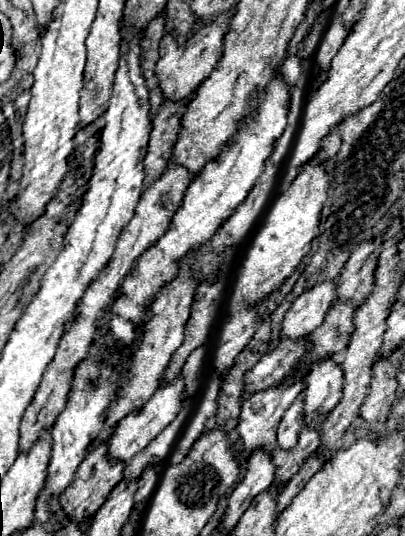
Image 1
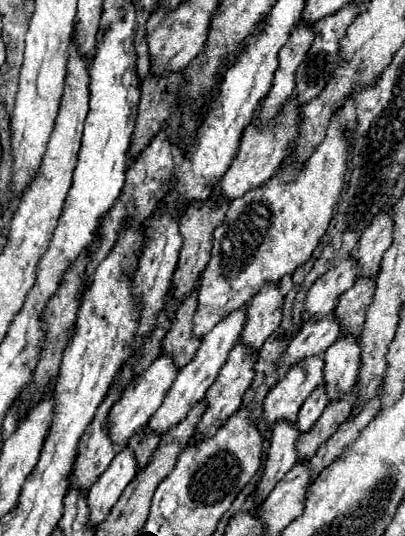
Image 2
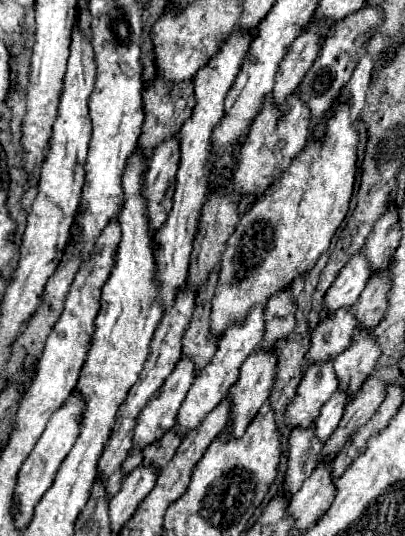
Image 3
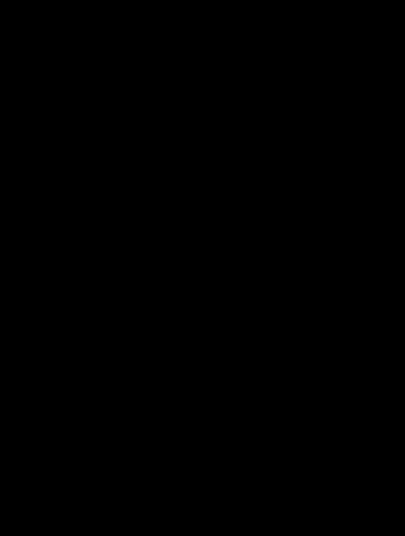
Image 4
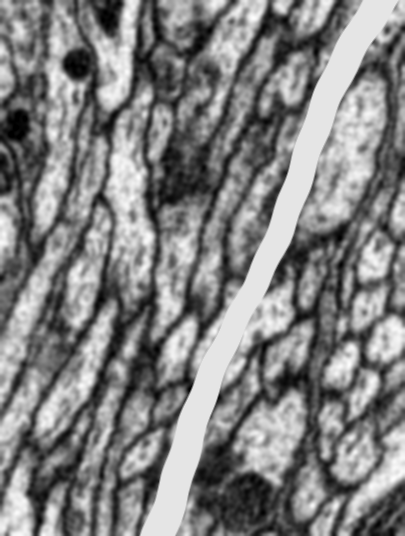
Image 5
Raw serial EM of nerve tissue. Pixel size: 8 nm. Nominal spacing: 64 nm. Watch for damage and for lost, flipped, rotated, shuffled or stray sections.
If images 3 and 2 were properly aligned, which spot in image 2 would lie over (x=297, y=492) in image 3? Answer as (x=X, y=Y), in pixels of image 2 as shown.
(x=286, y=474)

